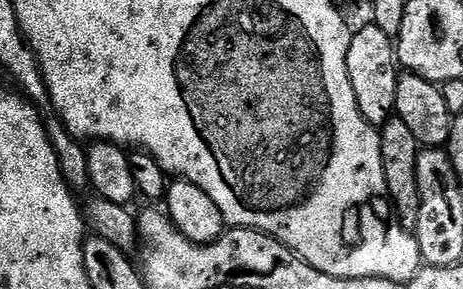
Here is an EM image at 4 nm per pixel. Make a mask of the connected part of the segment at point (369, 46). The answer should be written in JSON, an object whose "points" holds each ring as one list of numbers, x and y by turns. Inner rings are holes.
{"points":[[365,23,359,30,353,32,350,39,350,51,346,51,346,71,350,75,350,87,354,87,354,99,358,103,358,111,362,111,364,118,374,126,384,125,393,117,396,111,396,92,398,91,398,62,393,38,382,31,382,27]]}

